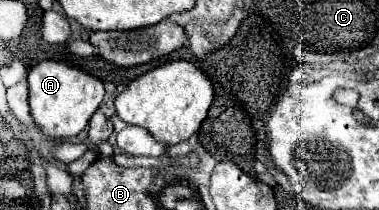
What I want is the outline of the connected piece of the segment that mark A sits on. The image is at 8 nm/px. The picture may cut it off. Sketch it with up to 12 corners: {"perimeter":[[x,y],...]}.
{"perimeter":[[43,60],[27,74],[31,118],[51,142],[77,136],[101,80]]}

